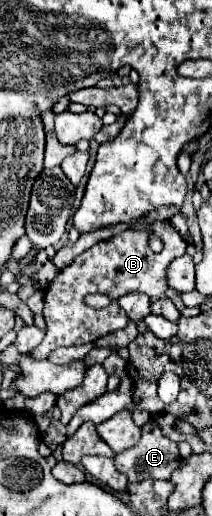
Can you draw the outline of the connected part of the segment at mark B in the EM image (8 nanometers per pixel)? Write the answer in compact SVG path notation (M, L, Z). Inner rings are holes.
M165 220L165 222L153 222L153 234L157 234L163 242L165 242L165 248L163 252L153 252L147 244L149 240L149 234L147 232L135 232L135 230L125 230L105 242L99 242L95 246L91 246L89 250L85 250L83 254L79 254L67 268L63 268L57 278L51 282L51 286L45 290L45 308L43 308L43 316L45 316L45 322L47 322L47 334L43 338L43 342L31 352L35 358L47 358L55 348L59 346L79 346L79 344L91 344L95 342L97 338L109 334L109 332L115 332L115 330L121 330L129 324L129 316L119 308L117 304L117 298L123 296L123 294L129 294L129 292L145 292L151 300L157 300L157 298L163 298L165 292L167 292L167 280L165 280L165 274L167 274L167 266L171 264L173 258L179 258L185 254L185 248L187 248L187 242L179 236L179 232ZM93 292L101 292L101 294L107 294L111 298L111 304L107 308L101 308L101 310L95 310L91 306L87 306L83 302L83 298L87 294L93 294Z

